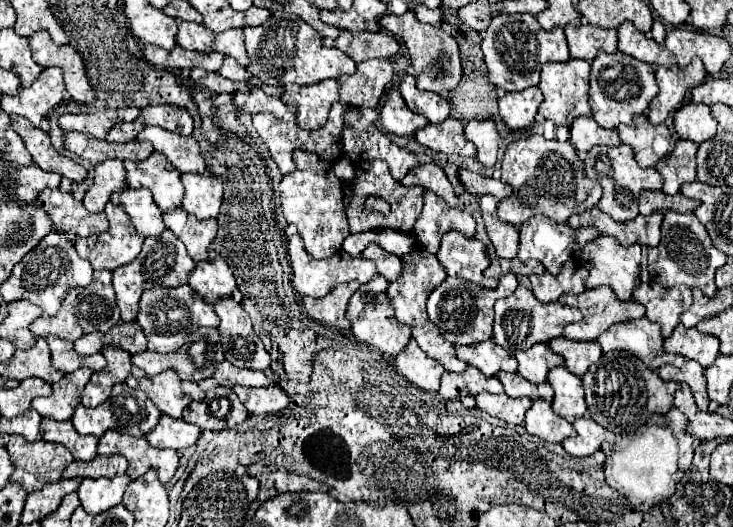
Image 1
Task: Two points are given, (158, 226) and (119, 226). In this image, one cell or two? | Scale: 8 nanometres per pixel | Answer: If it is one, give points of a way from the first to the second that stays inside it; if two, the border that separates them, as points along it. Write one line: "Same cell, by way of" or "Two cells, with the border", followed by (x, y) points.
Two cells, with the border (110, 202), (121, 207), (129, 215), (129, 220), (132, 220), (136, 231), (145, 238)

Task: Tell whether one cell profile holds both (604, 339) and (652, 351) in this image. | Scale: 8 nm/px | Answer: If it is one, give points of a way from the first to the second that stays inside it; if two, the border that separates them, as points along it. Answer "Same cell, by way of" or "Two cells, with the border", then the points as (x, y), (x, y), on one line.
Same cell, by way of (628, 341)

